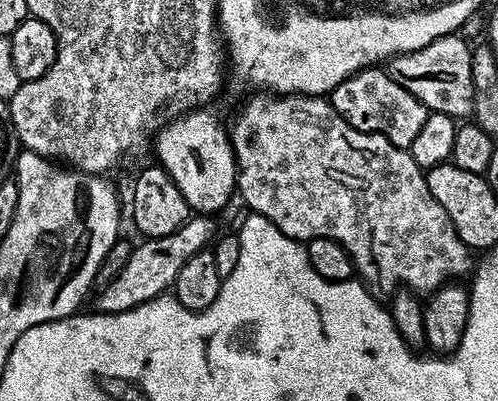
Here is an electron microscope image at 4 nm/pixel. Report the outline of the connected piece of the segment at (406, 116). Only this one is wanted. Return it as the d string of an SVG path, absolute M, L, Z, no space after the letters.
M379 66L362 68L360 72L345 78L345 82L332 90L329 99L333 110L337 110L349 126L362 132L379 132L398 148L410 149L428 114L427 107L421 101L413 98L405 86L397 86L397 82L393 82L393 78L389 78Z

